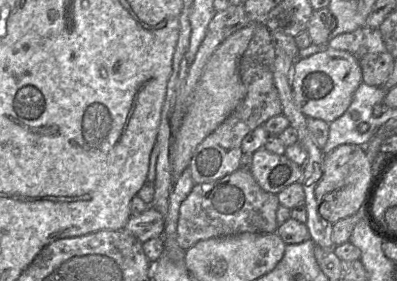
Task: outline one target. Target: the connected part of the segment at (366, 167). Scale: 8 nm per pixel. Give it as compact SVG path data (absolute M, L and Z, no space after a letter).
M343 144L336 147L324 154L322 176L315 188L319 214L332 224L356 214L366 205L371 187L372 166L364 146Z

